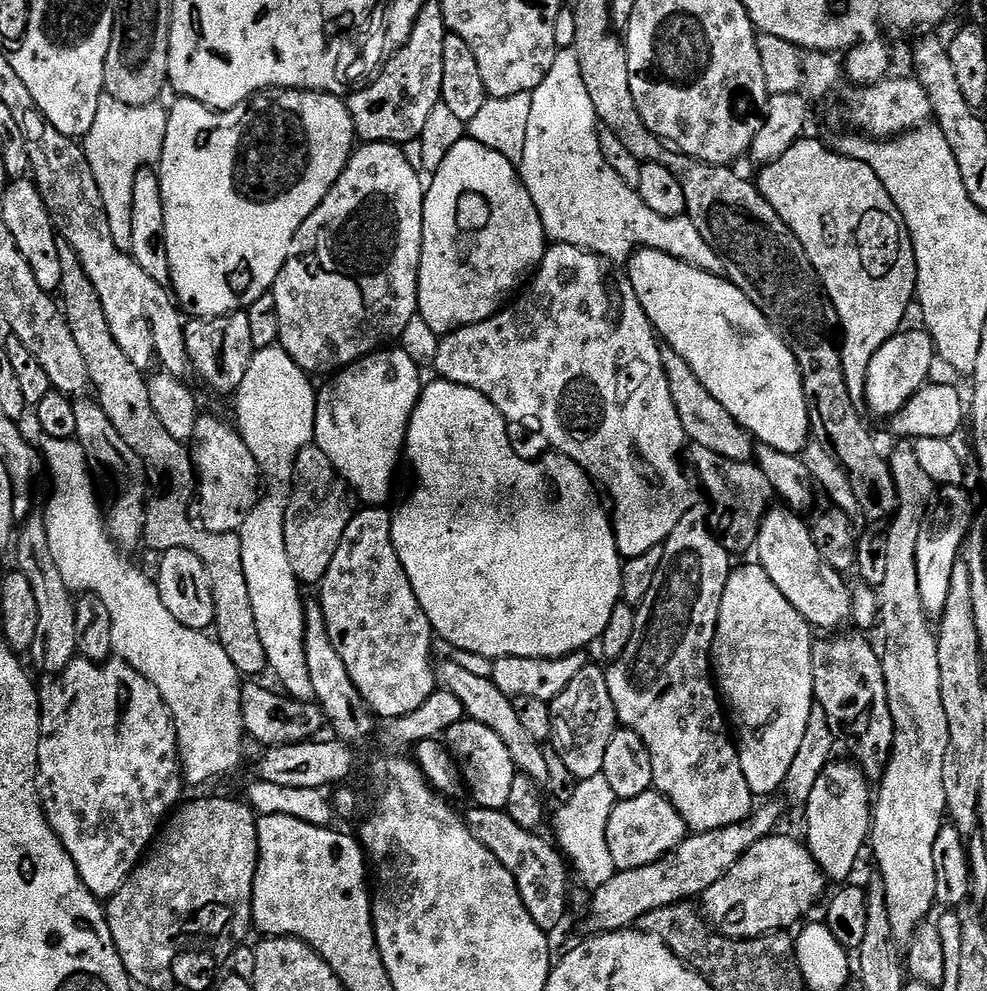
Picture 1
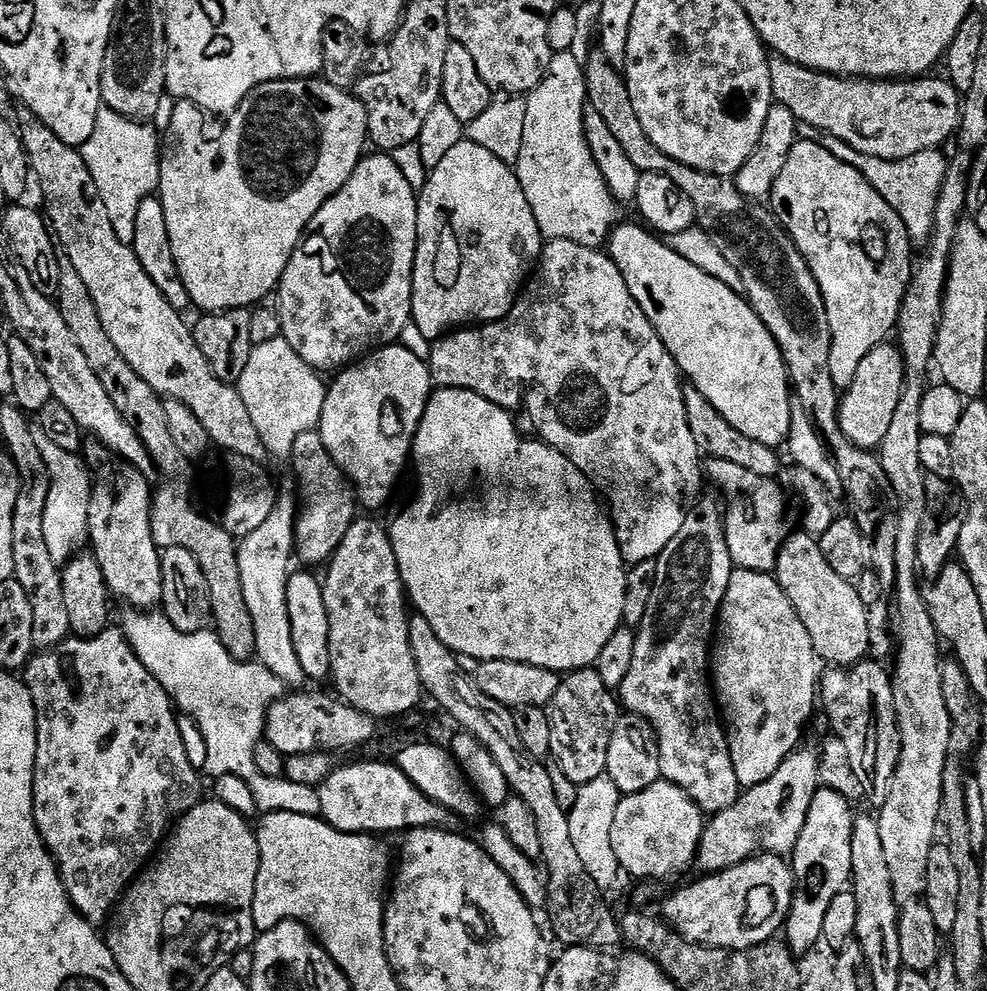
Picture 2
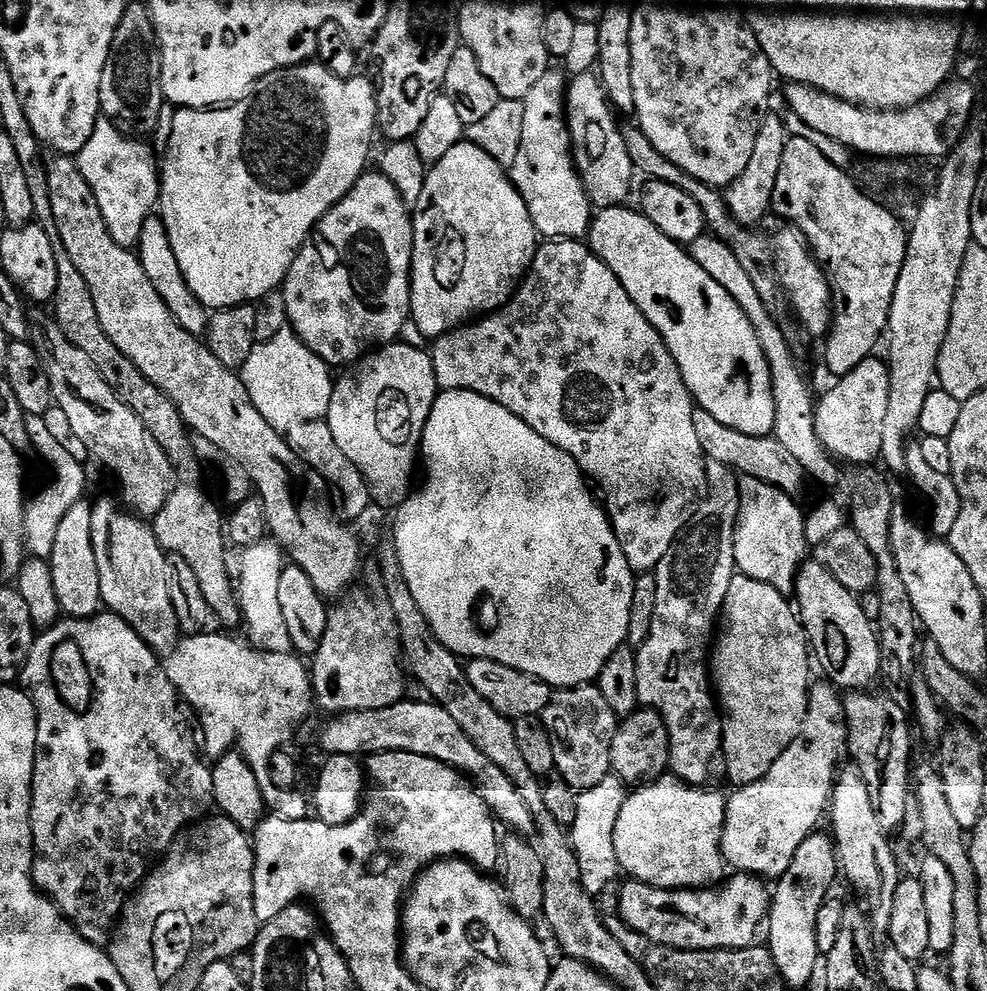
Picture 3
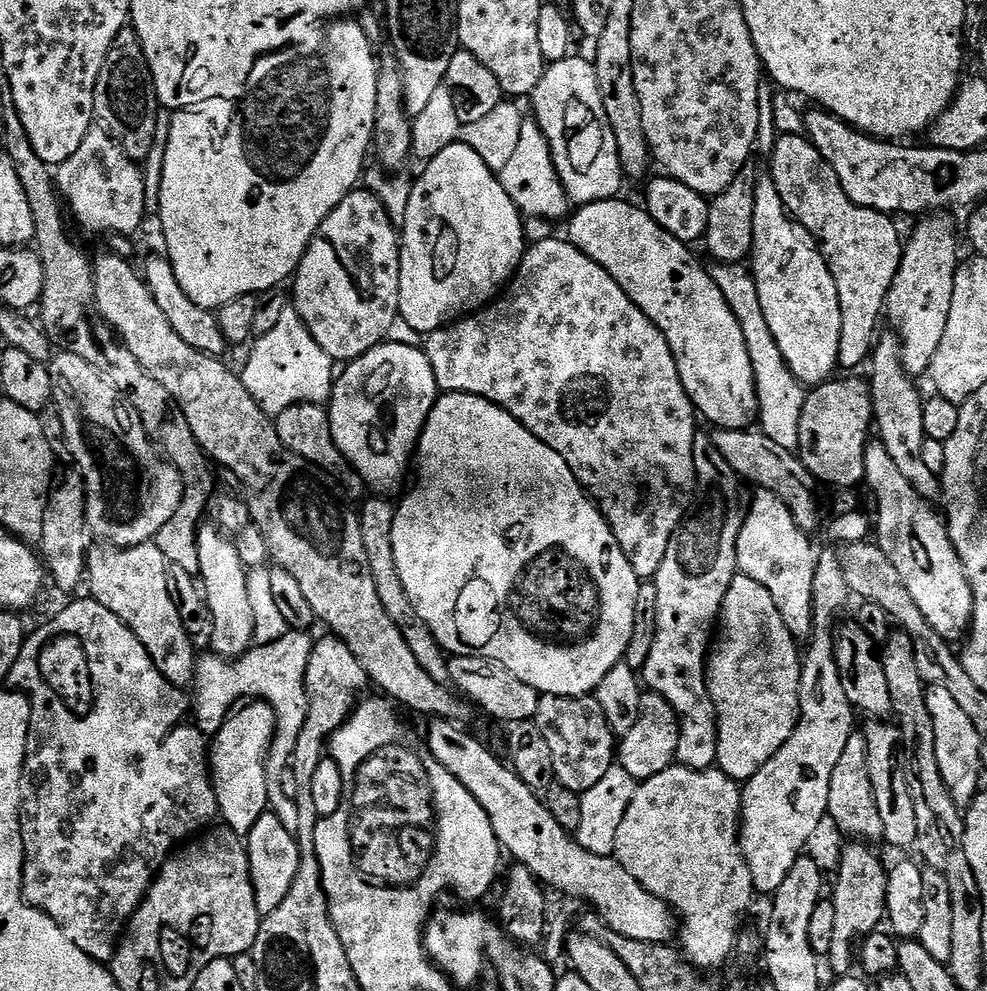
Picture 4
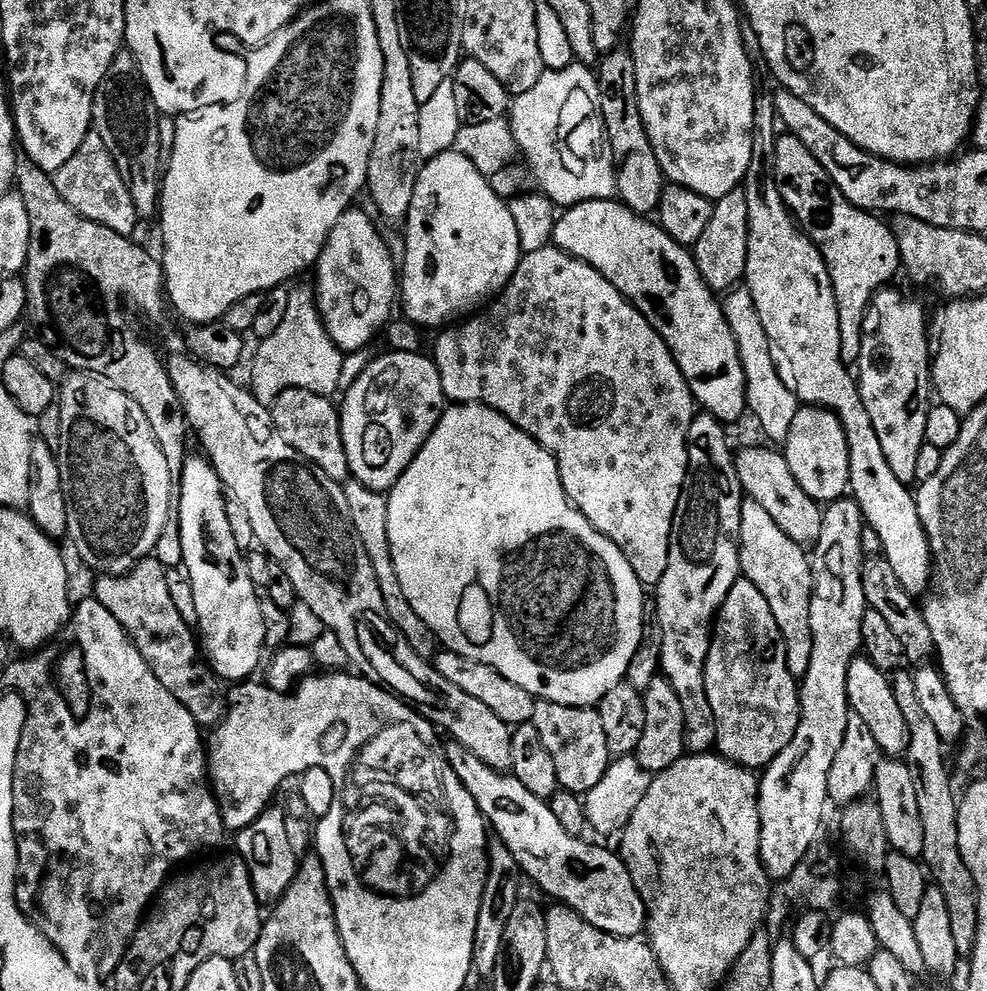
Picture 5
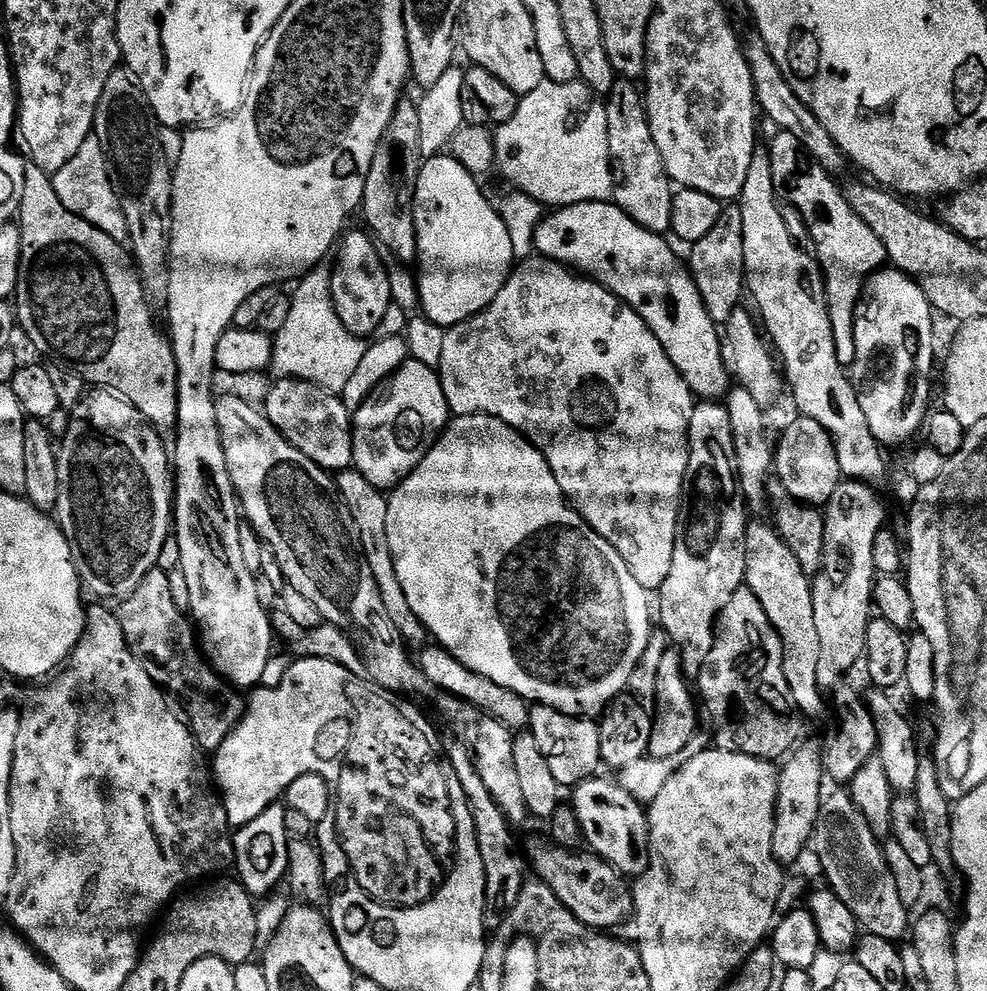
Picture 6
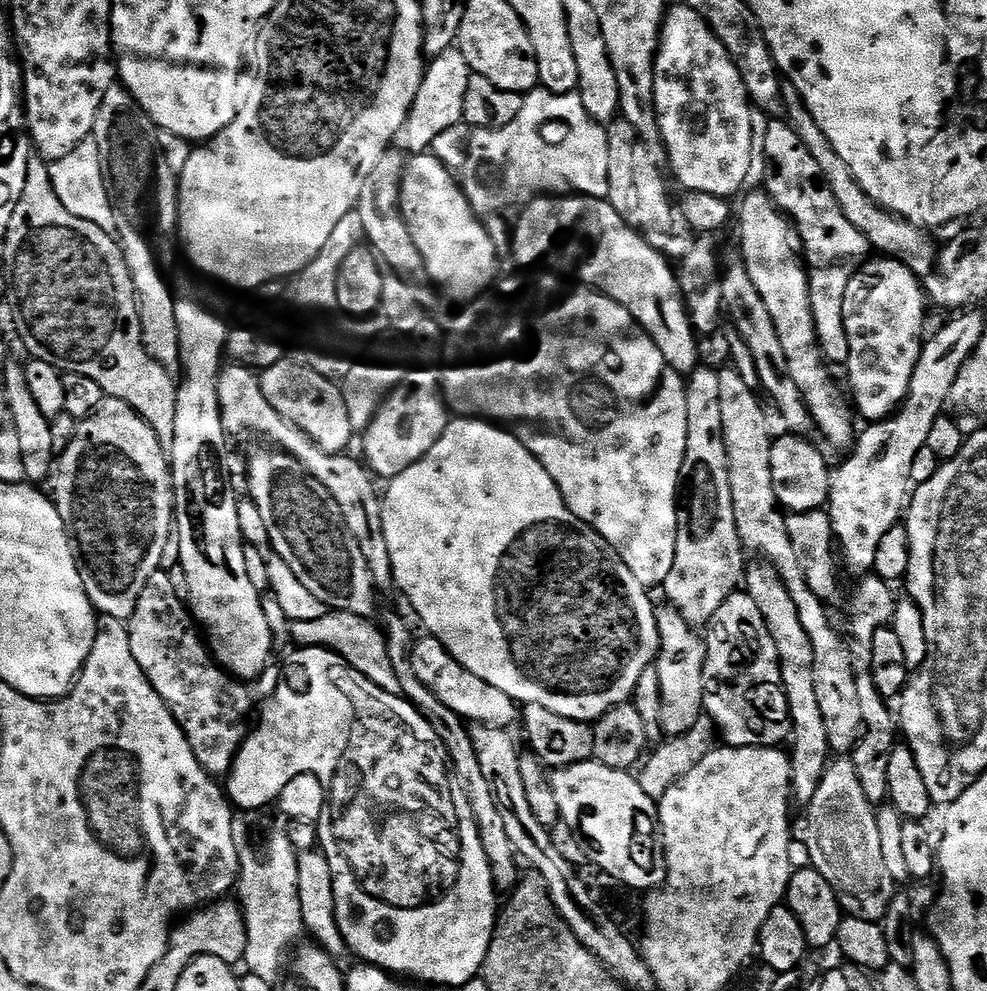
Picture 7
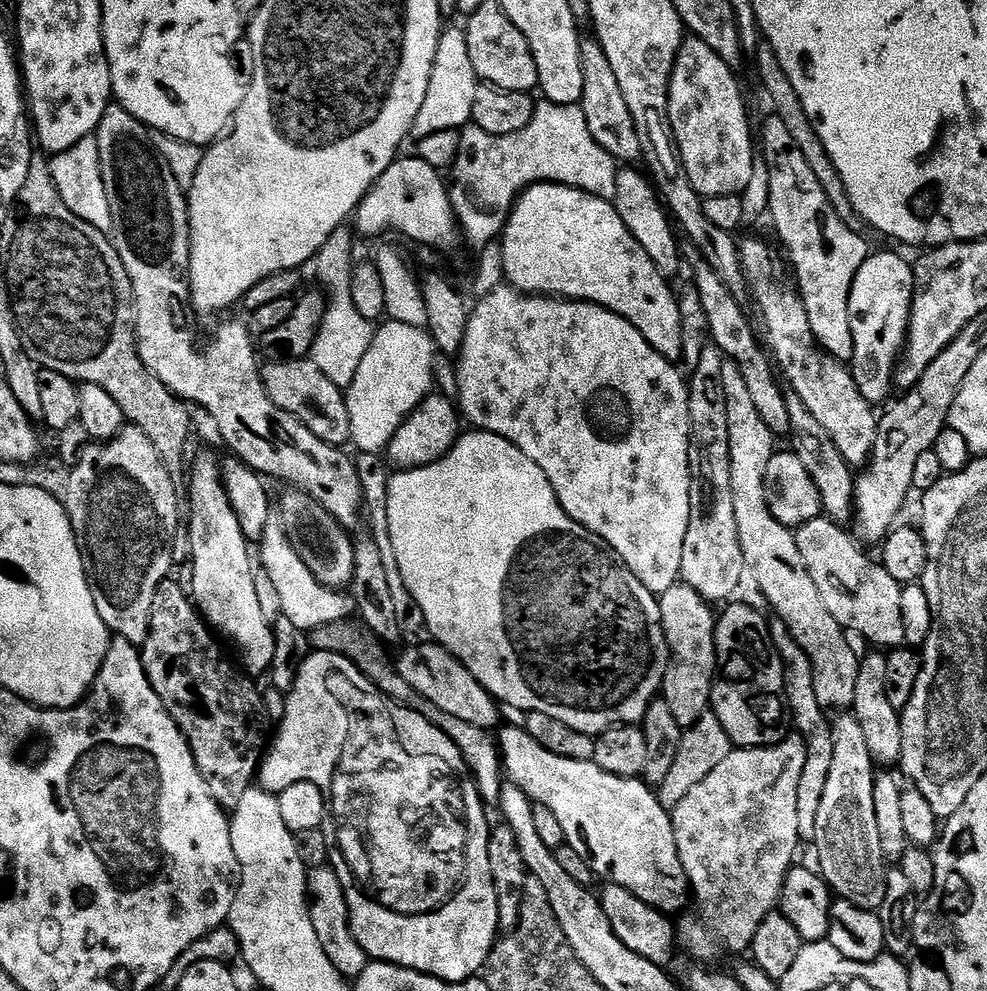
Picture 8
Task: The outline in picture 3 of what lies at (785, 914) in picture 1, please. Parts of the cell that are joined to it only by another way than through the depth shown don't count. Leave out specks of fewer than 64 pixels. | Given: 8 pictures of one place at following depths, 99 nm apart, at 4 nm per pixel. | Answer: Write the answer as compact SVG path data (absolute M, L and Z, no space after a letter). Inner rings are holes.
M732 874L719 886L698 889L659 888L633 879L627 883L620 892L620 919L650 938L650 942L687 952L751 948L770 911L770 888L761 877L751 874Z

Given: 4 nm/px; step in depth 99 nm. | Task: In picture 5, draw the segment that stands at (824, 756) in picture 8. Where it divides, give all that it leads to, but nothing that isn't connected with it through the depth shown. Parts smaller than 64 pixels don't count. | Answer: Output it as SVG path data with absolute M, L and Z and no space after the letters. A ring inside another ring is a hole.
M745 499L740 519L740 570L743 579L754 582L758 590L762 590L762 598L770 602L770 610L774 610L774 622L778 622L778 630L786 646L786 662L790 666L790 674L803 678L806 670L810 670L810 654L814 654L814 638L810 634L810 602L812 601L812 566L810 556L805 549L794 542L794 538L782 532L782 526L766 514L758 502Z

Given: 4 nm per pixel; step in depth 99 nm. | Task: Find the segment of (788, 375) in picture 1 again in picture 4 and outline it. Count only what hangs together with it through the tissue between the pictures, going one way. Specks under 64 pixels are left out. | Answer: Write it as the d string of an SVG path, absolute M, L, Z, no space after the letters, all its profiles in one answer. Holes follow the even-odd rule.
M624 198L577 207L567 224L566 236L571 244L605 268L614 282L618 282L625 294L650 318L650 322L658 326L670 350L676 355L682 386L697 413L703 419L705 416L710 423L717 424L715 427L720 430L751 429L758 420L760 398L756 393L756 374L750 350L746 348L746 338L742 334L742 326L738 326L738 318L730 310L726 298L722 298L722 290L718 290L713 282L711 271L692 257L693 249L664 232L643 207L631 208Z

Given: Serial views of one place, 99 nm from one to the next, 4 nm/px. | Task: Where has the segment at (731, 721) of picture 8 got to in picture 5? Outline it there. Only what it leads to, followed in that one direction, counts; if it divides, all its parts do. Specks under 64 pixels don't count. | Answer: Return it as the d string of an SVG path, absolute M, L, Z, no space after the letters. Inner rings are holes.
M743 578L736 580L730 590L730 594L726 594L726 598L722 602L722 606L714 621L712 645L706 658L704 677L706 678L706 698L710 698L710 710L714 710L716 748L719 755L726 760L731 760L734 764L741 764L743 768L751 768L753 770L767 768L768 765L774 762L774 758L778 758L778 754L782 754L782 750L786 750L786 746L790 746L790 742L798 730L798 722L800 721L800 690L797 677L790 674L790 666L786 662L786 646L784 645L782 634L778 630L778 622L774 622L774 610L770 610L770 602L766 602L766 598L762 598L762 590L758 590L758 586L754 586L754 582Z

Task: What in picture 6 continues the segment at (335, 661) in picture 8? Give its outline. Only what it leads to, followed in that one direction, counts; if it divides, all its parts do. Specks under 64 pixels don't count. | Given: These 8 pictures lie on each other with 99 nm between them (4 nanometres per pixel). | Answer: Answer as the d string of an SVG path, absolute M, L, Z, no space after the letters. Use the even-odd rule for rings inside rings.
M299 657L295 661L287 668L278 686L258 686L251 691L243 718L214 754L214 784L223 799L228 822L233 829L245 828L254 818L258 818L258 814L262 814L262 810L277 803L287 793L294 778L314 774L330 785L336 780L336 772L339 772L340 753L348 743L348 728L356 720L356 708L352 708L352 696L344 692L344 684L352 684L357 676L336 662L318 657Z

